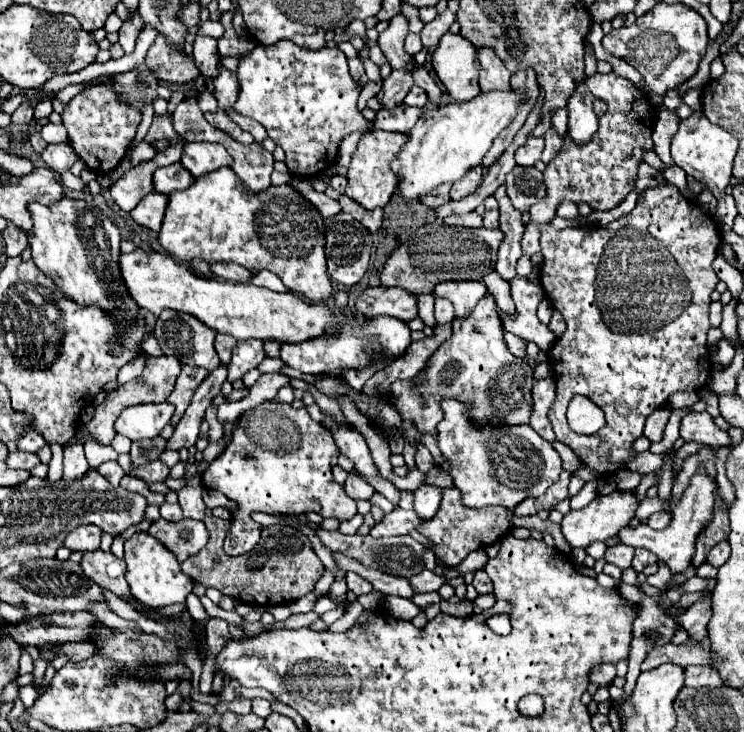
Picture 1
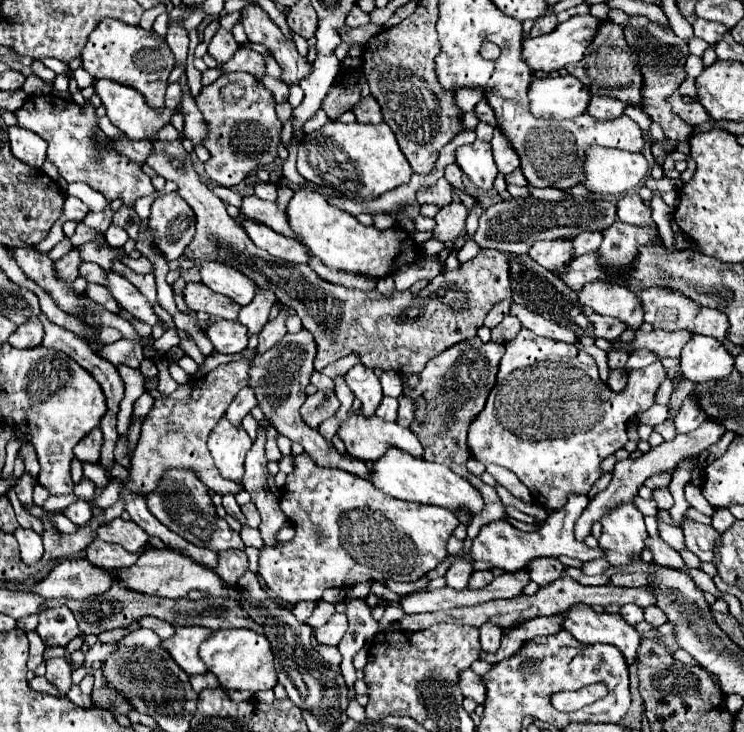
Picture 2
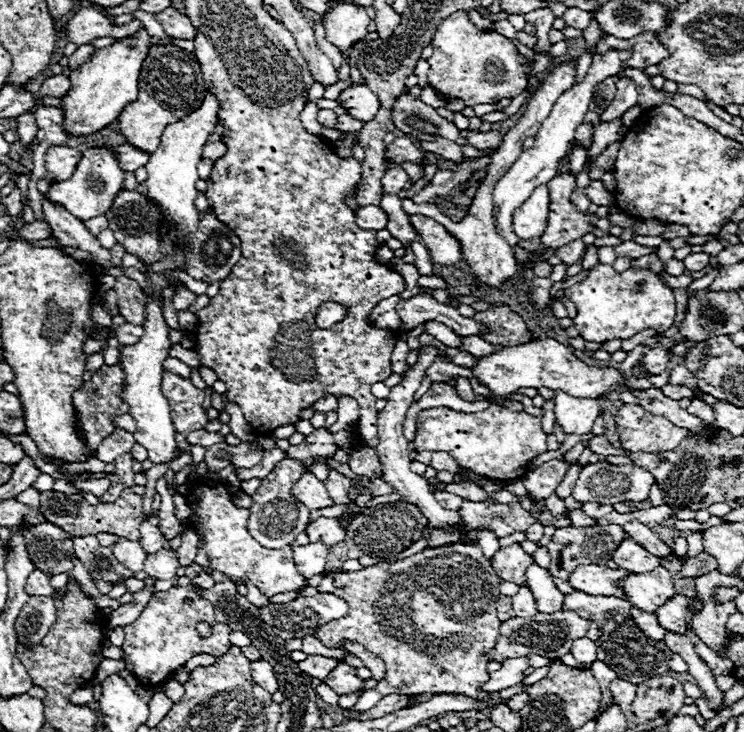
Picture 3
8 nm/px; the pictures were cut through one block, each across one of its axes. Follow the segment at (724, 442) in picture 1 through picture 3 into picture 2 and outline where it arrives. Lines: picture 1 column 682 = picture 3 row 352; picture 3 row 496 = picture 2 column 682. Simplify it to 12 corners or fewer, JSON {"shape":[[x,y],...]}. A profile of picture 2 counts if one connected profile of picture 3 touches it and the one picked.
{"shape":[[686,398],[674,418],[676,434],[688,434],[706,420]]}

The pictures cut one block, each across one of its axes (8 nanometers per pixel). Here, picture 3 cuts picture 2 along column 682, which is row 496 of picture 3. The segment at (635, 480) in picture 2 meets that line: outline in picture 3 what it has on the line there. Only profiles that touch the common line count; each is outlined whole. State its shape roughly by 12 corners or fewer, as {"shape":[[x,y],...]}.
{"shape":[[434,492],[442,508],[460,510],[462,498],[450,492]]}

